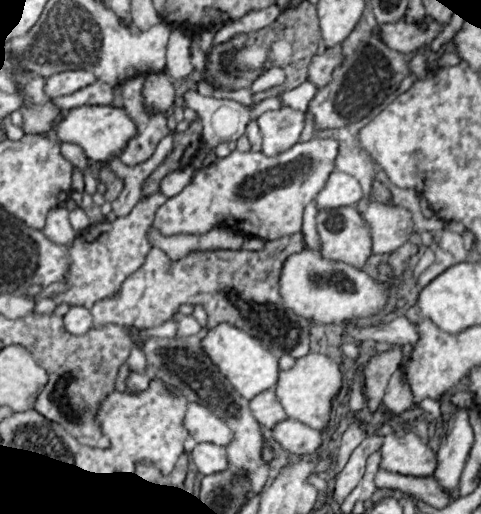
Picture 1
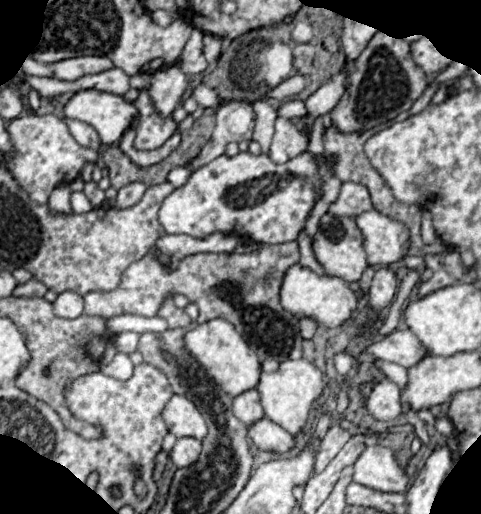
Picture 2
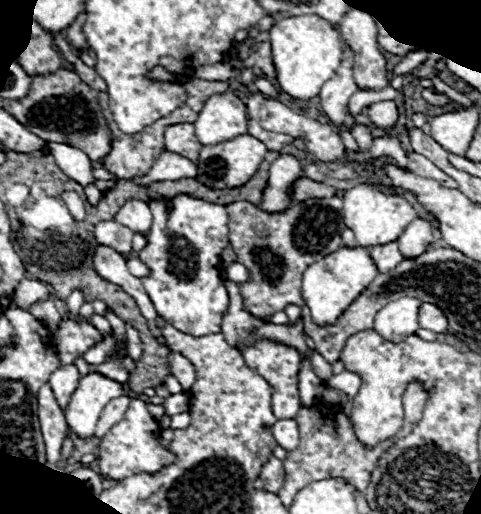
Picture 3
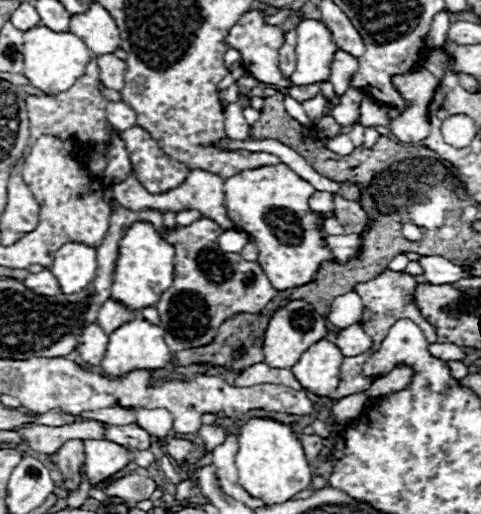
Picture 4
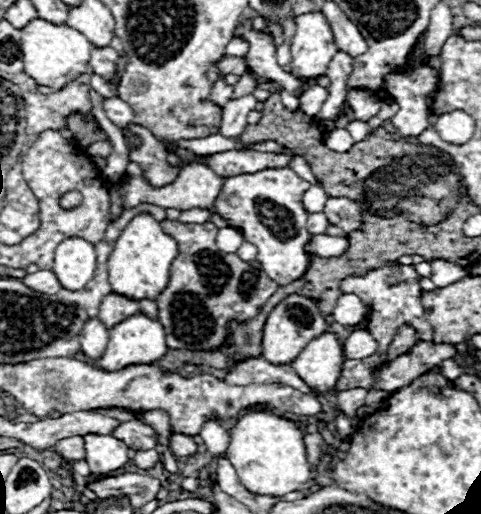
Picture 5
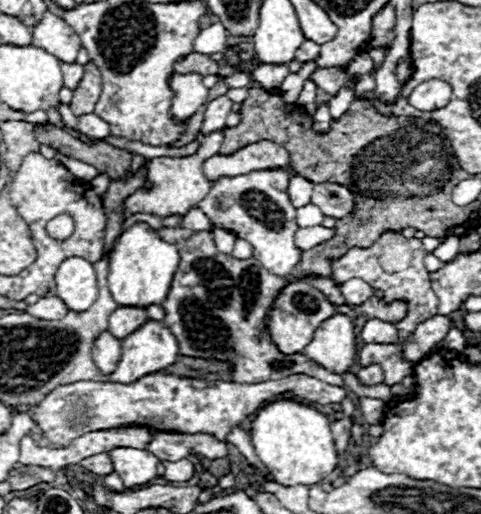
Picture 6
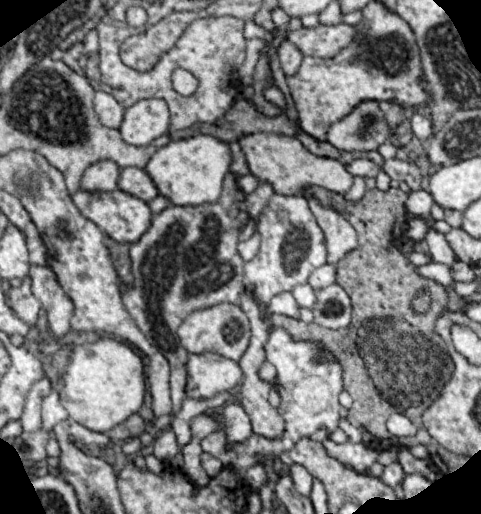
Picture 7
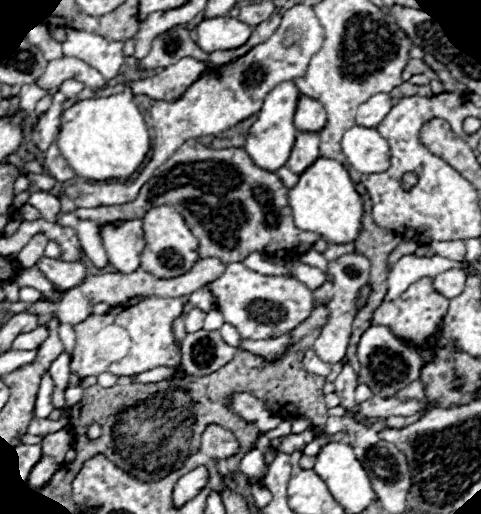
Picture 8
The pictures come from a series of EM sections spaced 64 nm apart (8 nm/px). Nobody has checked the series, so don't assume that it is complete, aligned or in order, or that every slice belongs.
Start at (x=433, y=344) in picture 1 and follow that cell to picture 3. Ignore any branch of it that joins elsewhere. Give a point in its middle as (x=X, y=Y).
(x=358, y=31)

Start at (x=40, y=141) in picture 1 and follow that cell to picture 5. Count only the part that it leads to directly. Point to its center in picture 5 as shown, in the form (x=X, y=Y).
(x=261, y=59)

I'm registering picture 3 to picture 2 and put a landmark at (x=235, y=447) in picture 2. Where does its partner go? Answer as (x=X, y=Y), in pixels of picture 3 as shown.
(x=430, y=266)

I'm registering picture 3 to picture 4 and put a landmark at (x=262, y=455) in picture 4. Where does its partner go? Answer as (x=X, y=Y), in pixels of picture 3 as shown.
(x=307, y=69)

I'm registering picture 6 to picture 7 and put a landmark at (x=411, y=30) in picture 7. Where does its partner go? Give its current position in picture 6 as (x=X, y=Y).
(x=116, y=1)

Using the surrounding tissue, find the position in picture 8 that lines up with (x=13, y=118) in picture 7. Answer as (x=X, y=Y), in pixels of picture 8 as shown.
(x=353, y=16)

